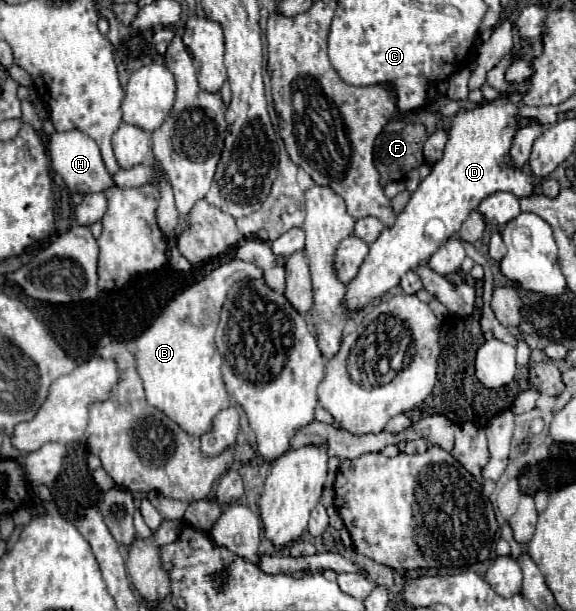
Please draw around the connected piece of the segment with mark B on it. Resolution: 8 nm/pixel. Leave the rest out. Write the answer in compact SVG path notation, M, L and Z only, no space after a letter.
M245 261L219 265L205 279L177 295L155 323L137 339L135 365L143 379L147 401L195 437L207 433L215 413L233 403L221 377L223 359L215 347L215 329L231 285L243 277L263 281L263 269Z

